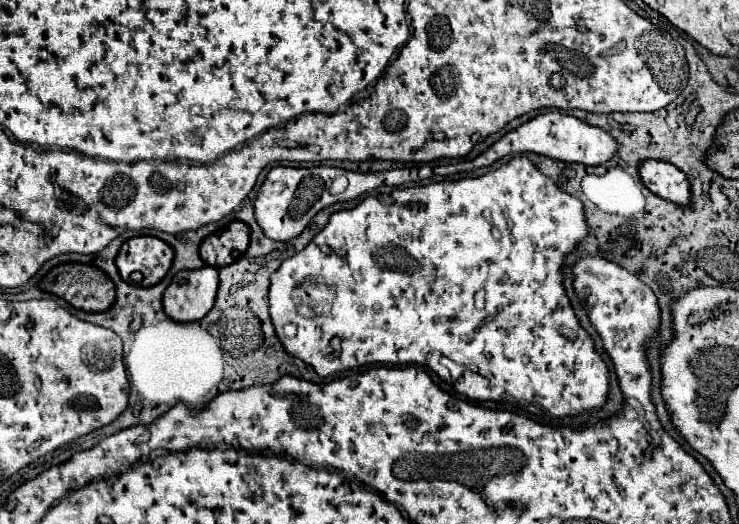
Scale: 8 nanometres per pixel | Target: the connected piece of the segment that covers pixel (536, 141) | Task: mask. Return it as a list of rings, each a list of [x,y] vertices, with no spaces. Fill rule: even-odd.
[[[547,112],[547,114],[535,116],[533,120],[521,124],[517,130],[505,134],[501,140],[497,140],[491,148],[487,148],[475,160],[466,161],[462,159],[457,163],[450,164],[449,176],[463,171],[483,168],[483,166],[491,166],[493,162],[501,160],[507,154],[525,154],[525,152],[543,154],[543,156],[563,160],[563,162],[579,162],[579,164],[585,164],[585,166],[599,166],[599,164],[609,162],[619,152],[619,144],[603,128],[589,126],[589,124],[581,122],[579,118],[563,114],[563,112]]]

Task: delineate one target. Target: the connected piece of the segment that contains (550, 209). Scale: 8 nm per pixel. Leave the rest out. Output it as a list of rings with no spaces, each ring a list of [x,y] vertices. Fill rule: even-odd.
[[[515,156],[507,164],[479,178],[397,188],[389,194],[389,198],[367,196],[359,206],[331,214],[327,226],[301,252],[287,258],[287,262],[283,262],[283,266],[271,276],[271,286],[269,286],[271,324],[285,352],[313,366],[313,370],[323,378],[365,364],[423,364],[435,370],[439,378],[449,380],[447,368],[440,363],[441,356],[447,356],[457,364],[477,366],[477,372],[467,372],[455,382],[455,390],[469,400],[491,400],[505,408],[507,406],[525,408],[531,414],[547,414],[548,417],[556,419],[565,416],[575,418],[583,412],[603,408],[609,398],[609,368],[605,360],[599,356],[599,352],[595,352],[593,338],[589,336],[589,332],[585,332],[579,318],[575,316],[575,310],[563,286],[563,272],[561,272],[567,254],[571,254],[587,236],[591,236],[591,228],[587,224],[583,202],[563,192],[549,176],[541,174],[539,168],[533,166],[533,162],[527,156]],[[283,324],[295,324],[297,332],[293,338],[281,336]]]

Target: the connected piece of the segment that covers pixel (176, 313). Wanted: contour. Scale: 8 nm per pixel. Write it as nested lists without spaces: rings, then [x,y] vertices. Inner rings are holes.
[[[213,266],[183,270],[173,278],[163,294],[165,314],[179,322],[201,320],[213,308],[217,288],[219,272]]]

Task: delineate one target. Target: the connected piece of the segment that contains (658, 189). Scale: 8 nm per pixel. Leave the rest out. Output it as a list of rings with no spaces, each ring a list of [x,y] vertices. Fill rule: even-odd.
[[[645,160],[639,166],[643,184],[663,200],[669,200],[681,208],[691,206],[691,182],[673,164],[659,160]]]

